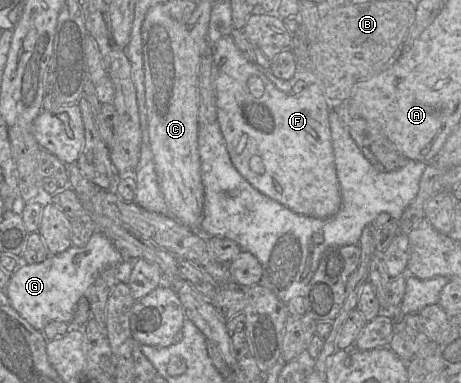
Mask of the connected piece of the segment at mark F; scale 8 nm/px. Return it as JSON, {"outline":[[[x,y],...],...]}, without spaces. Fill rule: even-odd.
{"outline":[[[225,35],[213,45],[213,81],[216,91],[217,122],[224,136],[231,161],[239,173],[259,192],[279,202],[291,211],[314,218],[327,218],[333,216],[341,207],[341,190],[337,178],[335,159],[332,147],[331,132],[329,126],[330,101],[324,95],[318,83],[308,83],[307,88],[300,94],[293,95],[279,90],[261,72],[255,62],[248,60],[235,45],[230,35]]]}

